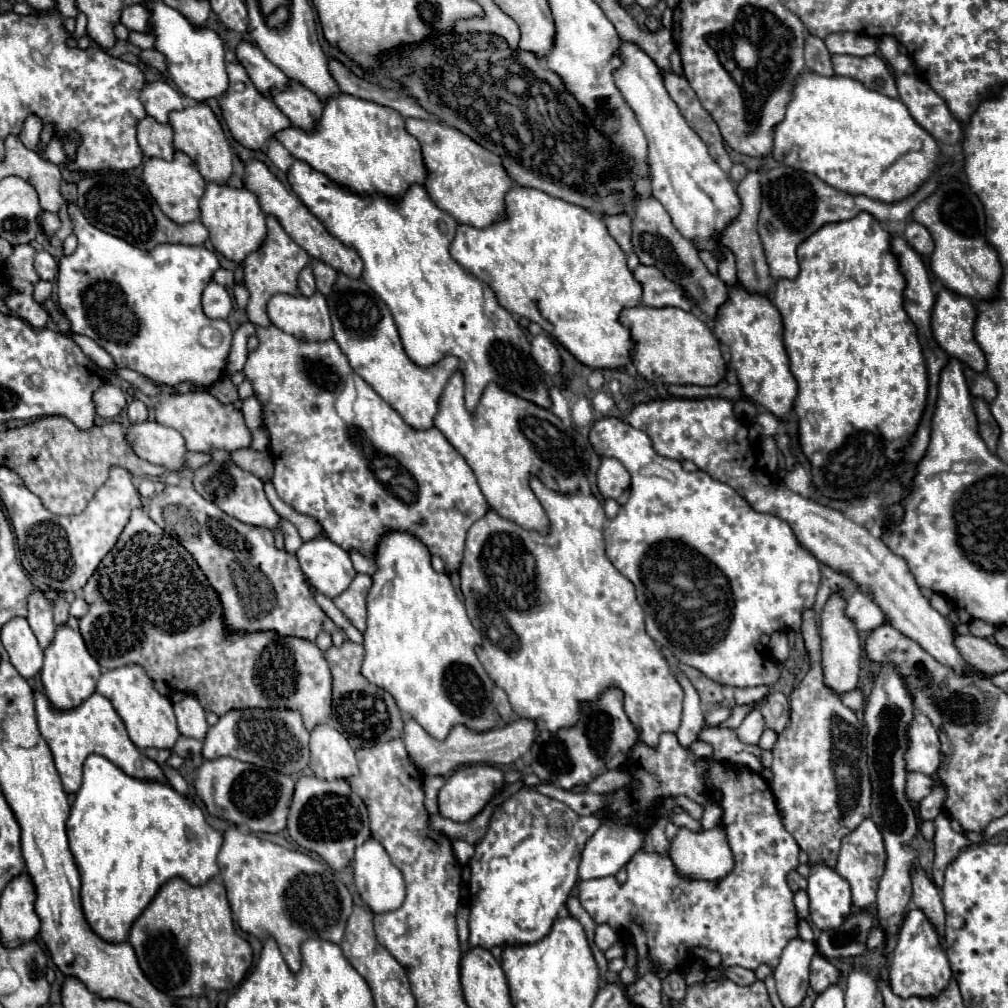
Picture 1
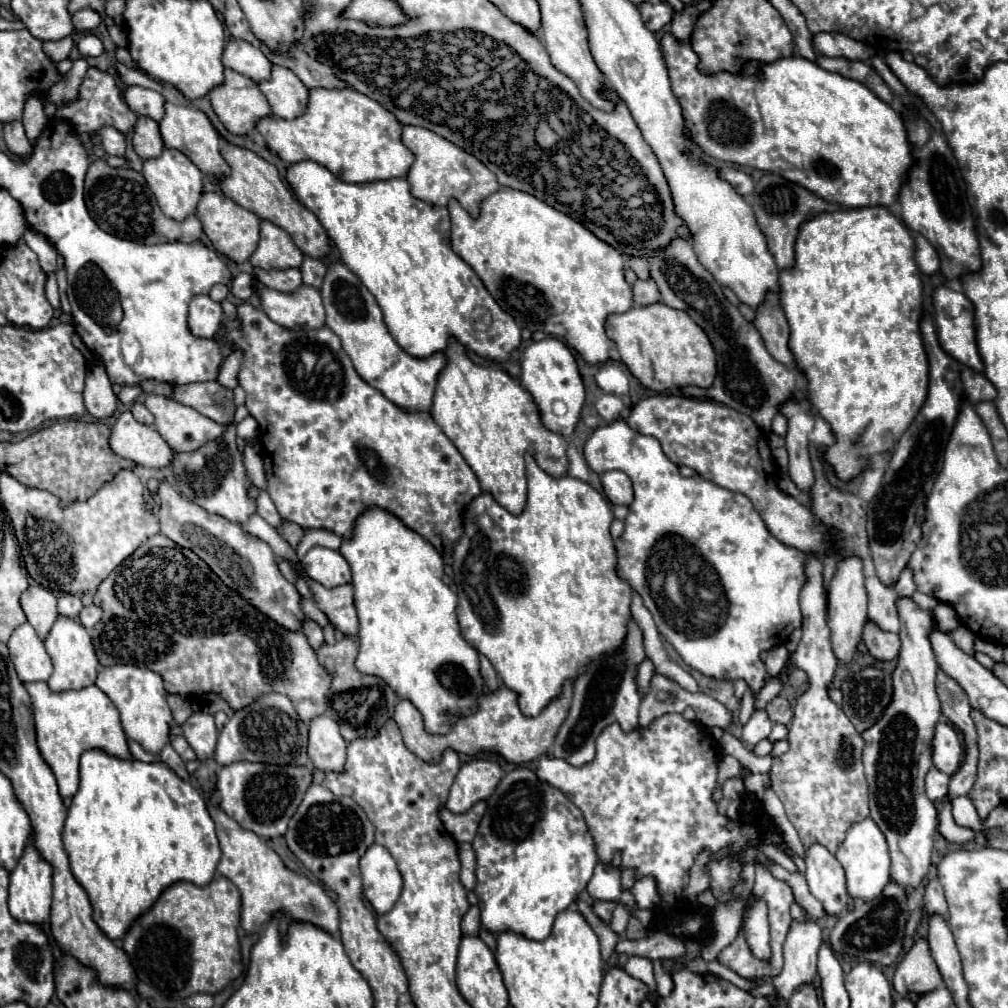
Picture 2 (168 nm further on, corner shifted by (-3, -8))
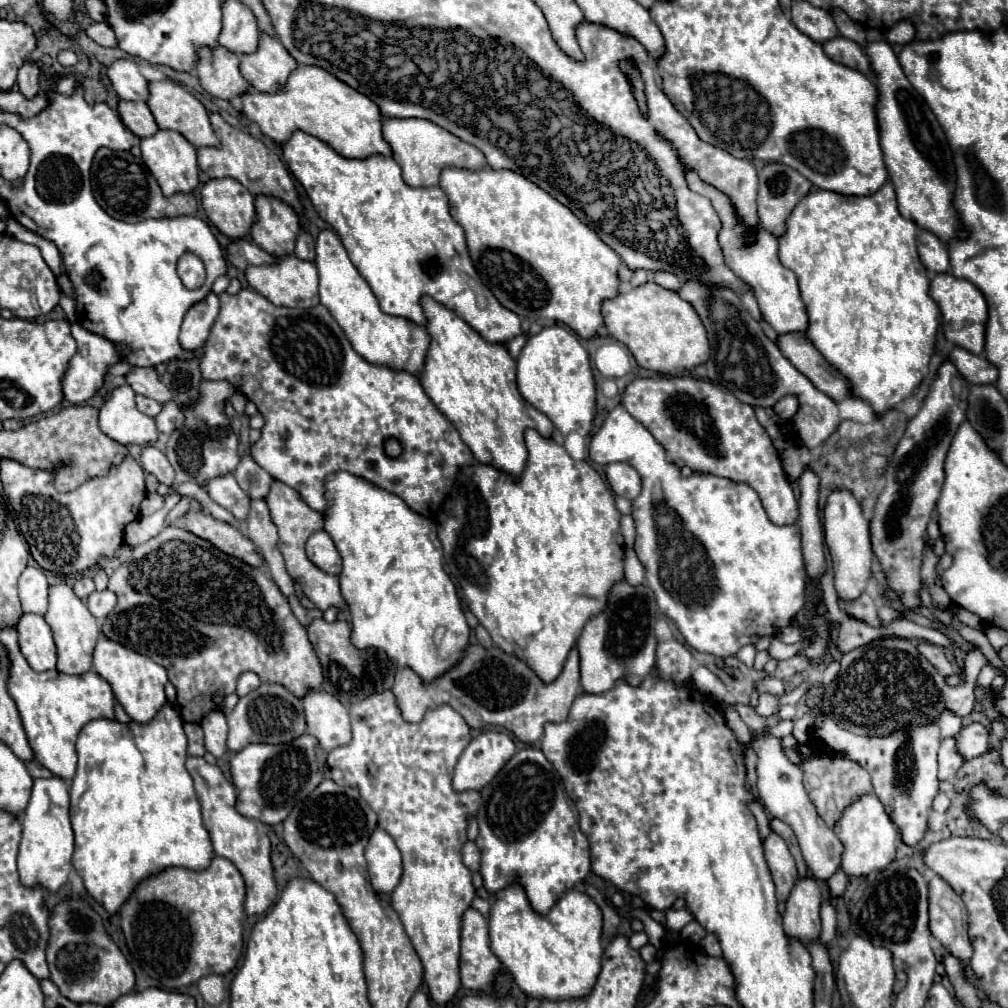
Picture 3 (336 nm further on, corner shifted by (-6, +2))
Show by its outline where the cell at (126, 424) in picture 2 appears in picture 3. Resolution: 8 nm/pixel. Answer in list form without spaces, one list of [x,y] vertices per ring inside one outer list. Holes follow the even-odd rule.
[[[120,385],[108,393],[100,407],[98,425],[114,441],[128,445],[148,445],[158,439],[156,421],[136,409],[130,385]]]

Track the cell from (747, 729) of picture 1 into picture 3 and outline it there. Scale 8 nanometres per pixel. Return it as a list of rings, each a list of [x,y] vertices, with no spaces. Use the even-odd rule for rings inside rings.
[[[760,693],[756,711],[760,715],[772,715],[772,713],[776,713],[778,711],[778,697],[776,695],[768,695],[768,693]]]

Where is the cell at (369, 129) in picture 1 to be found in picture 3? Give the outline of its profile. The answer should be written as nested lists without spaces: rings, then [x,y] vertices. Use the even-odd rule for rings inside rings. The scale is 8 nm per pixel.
[[[300,65],[276,93],[248,89],[240,99],[242,113],[276,143],[284,143],[294,131],[306,131],[348,159],[364,159],[374,153],[392,155],[390,145],[382,137],[382,115],[376,103],[320,67]]]

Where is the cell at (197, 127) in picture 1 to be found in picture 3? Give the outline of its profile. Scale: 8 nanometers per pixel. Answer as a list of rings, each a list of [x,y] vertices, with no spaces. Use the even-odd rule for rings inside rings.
[[[164,79],[164,81],[150,81],[148,83],[148,107],[158,123],[160,129],[174,129],[178,133],[182,133],[194,147],[220,147],[220,141],[216,139],[212,125],[208,121],[208,111],[204,109],[204,105],[196,99],[196,95],[182,87],[176,81]]]

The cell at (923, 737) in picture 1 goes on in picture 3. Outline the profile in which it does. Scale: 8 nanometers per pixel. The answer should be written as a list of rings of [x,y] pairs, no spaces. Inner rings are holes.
[[[972,723],[968,727],[962,727],[956,739],[958,739],[958,751],[964,755],[964,759],[972,759],[988,751],[990,729],[984,727],[982,723]]]

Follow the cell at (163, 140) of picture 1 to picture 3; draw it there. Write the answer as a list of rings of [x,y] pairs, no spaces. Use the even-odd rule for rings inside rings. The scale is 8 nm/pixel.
[[[118,101],[118,115],[126,123],[126,127],[138,137],[152,137],[158,127],[156,121],[144,101]]]

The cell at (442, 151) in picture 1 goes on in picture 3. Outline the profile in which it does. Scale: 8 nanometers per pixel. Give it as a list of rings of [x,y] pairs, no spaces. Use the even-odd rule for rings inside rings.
[[[384,119],[382,135],[392,149],[392,157],[402,167],[404,181],[410,187],[430,187],[438,185],[438,175],[444,167],[466,167],[466,169],[484,169],[486,159],[480,149],[464,143],[450,131],[436,127],[436,123],[426,119]]]

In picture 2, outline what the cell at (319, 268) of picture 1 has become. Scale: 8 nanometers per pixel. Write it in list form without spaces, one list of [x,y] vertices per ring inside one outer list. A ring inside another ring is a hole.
[[[305,257],[303,265],[301,265],[301,275],[303,275],[303,283],[315,289],[321,289],[321,281],[325,279],[325,269],[327,265],[319,259],[313,257]]]

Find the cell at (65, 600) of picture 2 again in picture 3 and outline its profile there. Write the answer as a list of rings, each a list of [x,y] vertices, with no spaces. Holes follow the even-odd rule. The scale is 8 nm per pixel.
[[[80,577],[74,583],[74,593],[80,597],[80,599],[86,599],[90,593],[94,591],[94,581],[92,577]]]

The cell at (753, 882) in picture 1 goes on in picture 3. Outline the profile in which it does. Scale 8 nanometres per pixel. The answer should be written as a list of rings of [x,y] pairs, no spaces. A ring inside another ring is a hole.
[[[770,833],[764,839],[764,853],[766,853],[766,861],[768,861],[770,873],[774,877],[774,883],[776,883],[776,895],[778,895],[780,913],[782,913],[784,911],[784,901],[790,895],[790,891],[794,887],[794,881],[798,877],[794,857],[790,855],[784,839],[776,833]]]

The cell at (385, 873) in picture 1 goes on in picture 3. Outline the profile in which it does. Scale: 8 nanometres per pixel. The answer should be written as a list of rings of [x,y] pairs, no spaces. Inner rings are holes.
[[[380,827],[370,835],[366,861],[372,887],[378,893],[392,893],[402,877],[402,859],[394,839]]]

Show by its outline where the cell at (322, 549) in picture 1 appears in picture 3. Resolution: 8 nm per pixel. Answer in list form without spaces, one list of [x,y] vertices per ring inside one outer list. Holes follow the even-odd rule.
[[[316,531],[306,541],[306,555],[308,559],[328,575],[338,575],[342,569],[340,553],[336,551],[334,541],[326,531]]]

